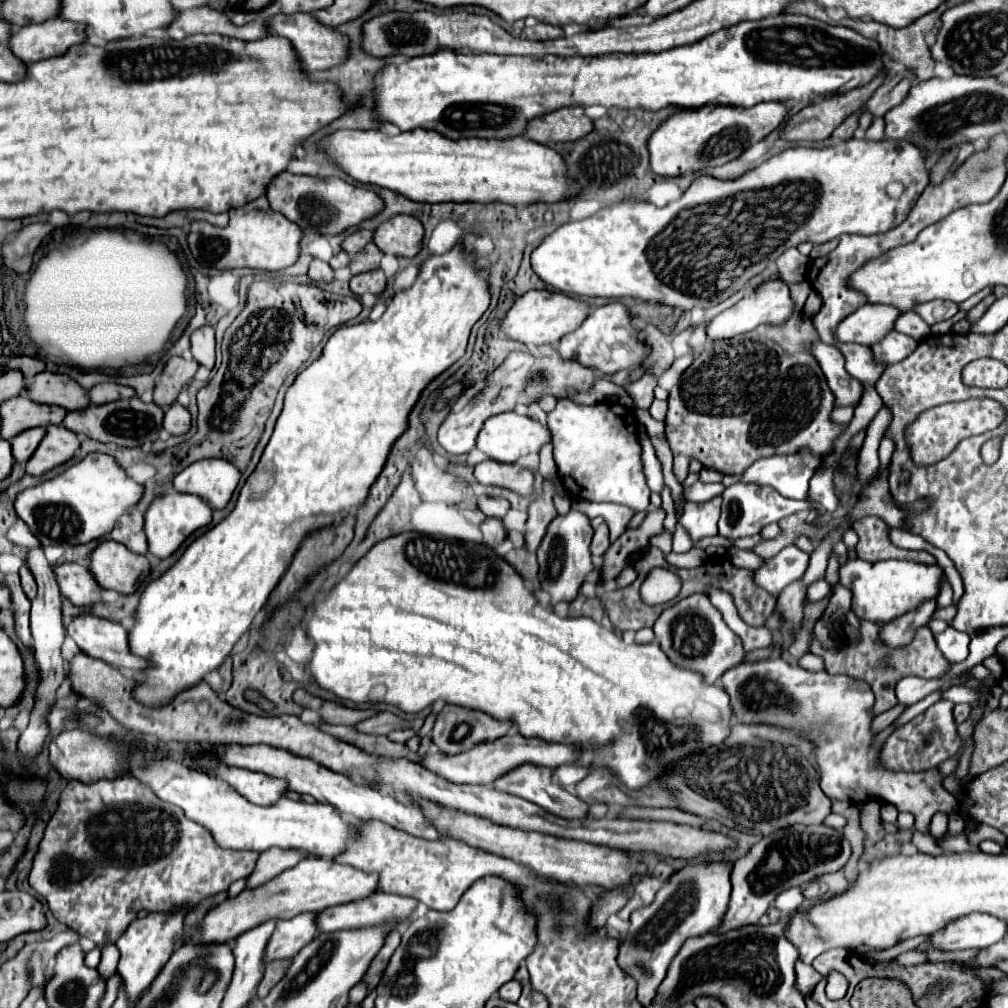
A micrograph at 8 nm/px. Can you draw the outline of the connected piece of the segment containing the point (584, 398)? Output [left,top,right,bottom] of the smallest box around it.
[575,379,633,407]

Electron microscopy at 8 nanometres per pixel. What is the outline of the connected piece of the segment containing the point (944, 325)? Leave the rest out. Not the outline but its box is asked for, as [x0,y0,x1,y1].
[931,311,967,335]

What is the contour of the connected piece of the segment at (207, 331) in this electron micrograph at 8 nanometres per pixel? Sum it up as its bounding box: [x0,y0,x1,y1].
[191,327,215,369]

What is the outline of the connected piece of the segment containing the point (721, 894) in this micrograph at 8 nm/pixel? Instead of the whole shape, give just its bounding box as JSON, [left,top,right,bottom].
[617,861,731,1007]

